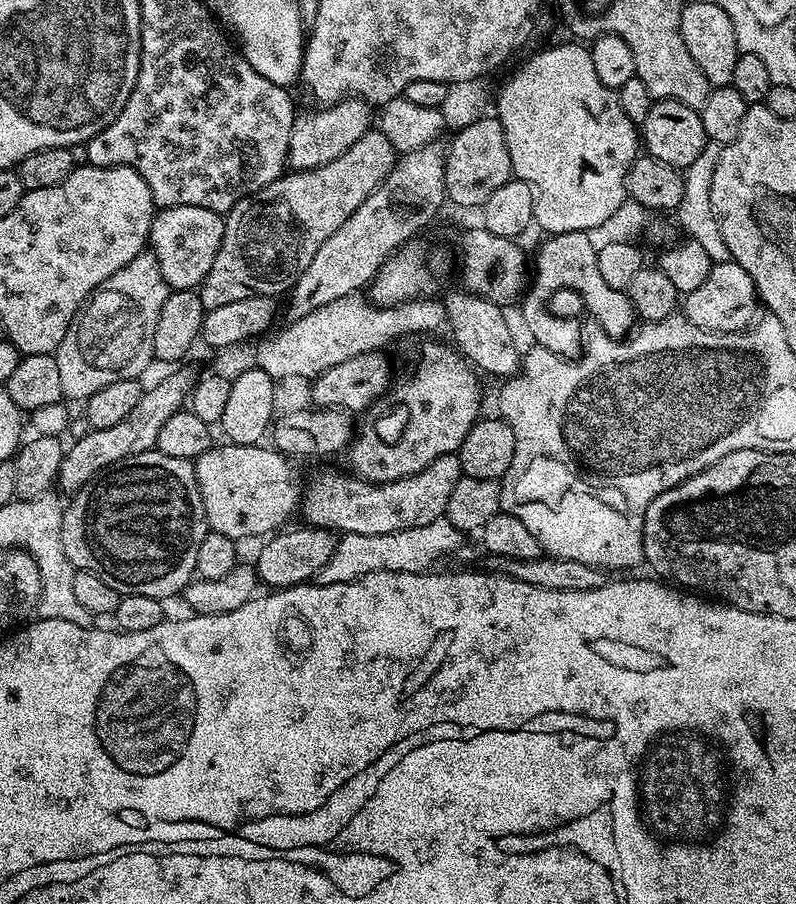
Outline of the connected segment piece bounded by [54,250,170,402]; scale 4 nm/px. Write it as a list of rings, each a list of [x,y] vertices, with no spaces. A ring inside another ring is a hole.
[[[145,250],[89,294],[54,353],[62,390],[69,401],[83,402],[110,382],[143,377],[148,363],[154,360],[154,326],[158,326],[158,314],[169,291],[154,254]]]

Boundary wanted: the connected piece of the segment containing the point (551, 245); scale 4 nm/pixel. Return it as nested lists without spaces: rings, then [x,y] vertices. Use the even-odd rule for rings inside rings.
[[[557,232],[549,235],[545,240],[548,241],[536,252],[535,279],[537,276],[540,280],[556,280],[552,282],[562,282],[564,288],[578,291],[582,296],[585,311],[593,323],[602,326],[606,334],[617,338],[627,337],[637,323],[636,311],[627,291],[614,290],[614,286],[606,286],[606,282],[599,279],[588,233]],[[584,267],[586,267],[586,274],[584,274]]]

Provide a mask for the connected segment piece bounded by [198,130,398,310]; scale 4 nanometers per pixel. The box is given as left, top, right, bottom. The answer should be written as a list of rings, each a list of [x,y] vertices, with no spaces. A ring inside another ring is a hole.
[[[364,130],[356,141],[349,143],[344,152],[330,162],[320,164],[316,168],[292,170],[270,182],[265,188],[244,196],[224,216],[224,237],[222,246],[218,246],[218,254],[214,257],[214,266],[210,266],[210,274],[206,274],[200,283],[199,294],[204,309],[226,306],[230,302],[238,302],[238,298],[251,296],[279,297],[279,292],[287,293],[296,279],[314,262],[314,254],[318,254],[322,242],[374,194],[374,190],[390,174],[396,165],[398,154],[386,134],[379,130]]]

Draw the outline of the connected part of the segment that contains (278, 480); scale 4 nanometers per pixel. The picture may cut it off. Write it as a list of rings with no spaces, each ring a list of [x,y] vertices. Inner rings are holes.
[[[224,442],[221,445],[221,448],[219,446],[207,448],[194,462],[198,490],[202,498],[204,515],[208,517],[209,529],[218,534],[226,534],[226,538],[237,542],[248,540],[251,536],[268,538],[279,533],[295,512],[297,515],[302,504],[302,480],[300,484],[295,470],[292,469],[293,461],[271,446],[231,442]]]

